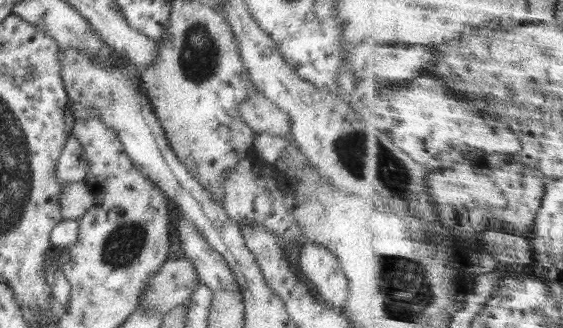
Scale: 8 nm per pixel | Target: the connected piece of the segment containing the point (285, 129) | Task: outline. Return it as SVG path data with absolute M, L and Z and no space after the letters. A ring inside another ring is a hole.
M261 92L242 102L239 111L243 121L252 128L255 135L269 133L273 136L289 136L292 134L289 115L281 111Z

